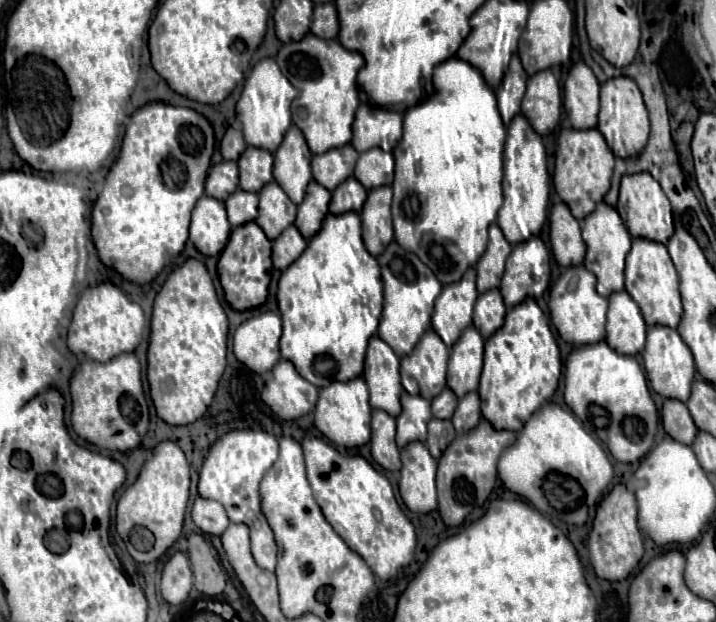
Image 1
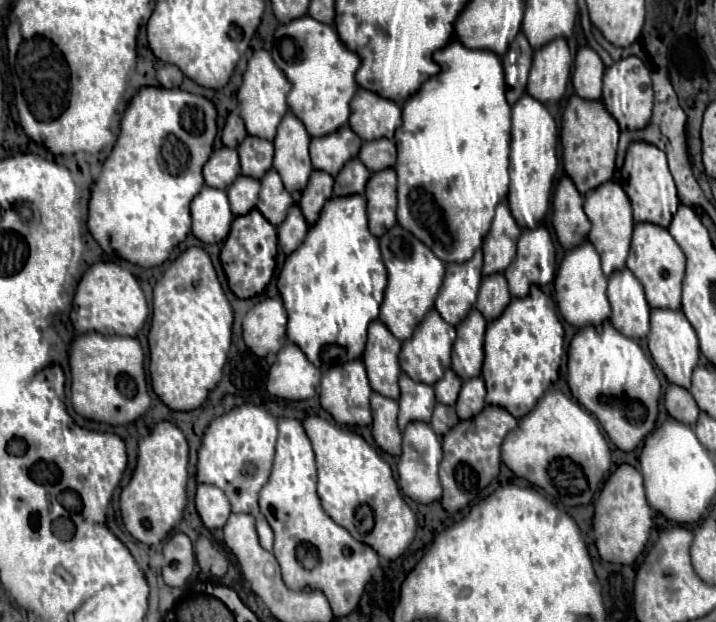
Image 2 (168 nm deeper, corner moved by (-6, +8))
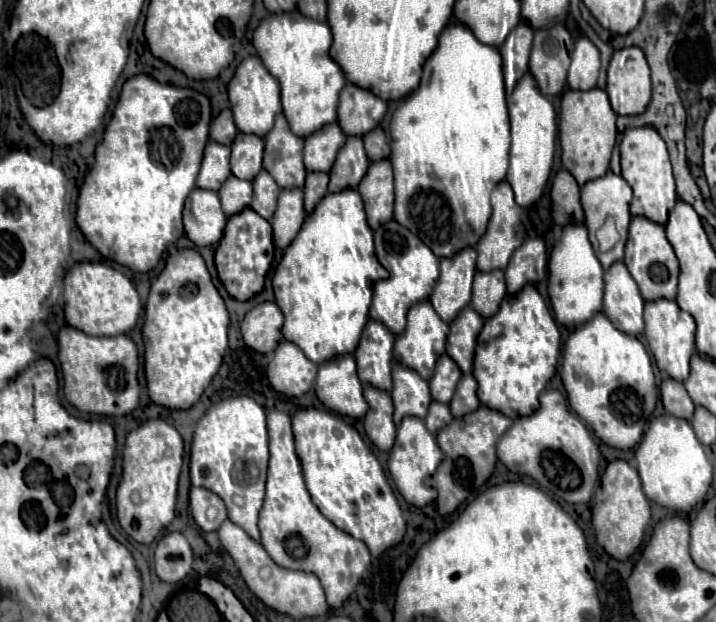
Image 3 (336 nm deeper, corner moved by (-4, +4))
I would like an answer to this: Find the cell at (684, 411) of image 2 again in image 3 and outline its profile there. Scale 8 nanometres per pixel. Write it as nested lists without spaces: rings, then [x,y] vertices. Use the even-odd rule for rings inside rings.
[[[675,379],[663,381],[663,385],[661,385],[661,401],[663,401],[665,411],[671,413],[671,415],[687,419],[687,421],[693,417],[695,405],[693,405],[691,397],[687,395],[683,383],[679,383]]]

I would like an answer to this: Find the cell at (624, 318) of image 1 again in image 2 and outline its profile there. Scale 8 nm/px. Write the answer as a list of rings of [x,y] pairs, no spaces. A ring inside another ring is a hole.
[[[627,267],[609,275],[607,297],[611,303],[609,321],[617,327],[617,331],[633,339],[641,339],[649,333],[651,307],[645,299],[641,283]]]

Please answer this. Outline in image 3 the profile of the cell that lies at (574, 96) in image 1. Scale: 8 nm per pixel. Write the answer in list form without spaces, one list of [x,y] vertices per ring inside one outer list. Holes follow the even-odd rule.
[[[581,37],[571,53],[571,67],[567,83],[575,91],[589,91],[597,85],[599,75],[599,51],[597,47],[587,39]]]

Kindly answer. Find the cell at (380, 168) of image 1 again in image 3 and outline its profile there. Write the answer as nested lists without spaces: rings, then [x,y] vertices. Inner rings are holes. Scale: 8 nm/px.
[[[377,127],[375,131],[367,133],[363,137],[363,143],[365,143],[365,151],[367,151],[367,157],[369,161],[381,161],[381,159],[387,159],[389,157],[389,141],[387,141],[387,135],[383,133],[381,127]]]

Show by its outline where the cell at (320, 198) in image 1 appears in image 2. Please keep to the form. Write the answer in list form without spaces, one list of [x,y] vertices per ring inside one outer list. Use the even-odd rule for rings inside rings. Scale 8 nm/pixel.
[[[313,171],[309,177],[309,183],[299,199],[299,207],[309,225],[313,225],[317,221],[319,211],[323,209],[325,201],[331,195],[333,195],[333,177],[325,175],[325,171]]]

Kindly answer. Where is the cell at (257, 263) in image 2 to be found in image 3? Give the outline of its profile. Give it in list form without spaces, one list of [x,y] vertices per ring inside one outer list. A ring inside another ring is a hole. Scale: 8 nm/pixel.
[[[245,207],[239,215],[229,217],[225,235],[215,251],[217,273],[219,273],[219,279],[223,281],[227,293],[231,297],[235,297],[237,301],[247,301],[247,299],[255,297],[263,289],[265,275],[271,265],[269,255],[273,255],[273,251],[275,251],[275,247],[273,247],[273,237],[271,237],[271,225],[261,215],[255,215],[255,211],[251,211],[251,207]]]

